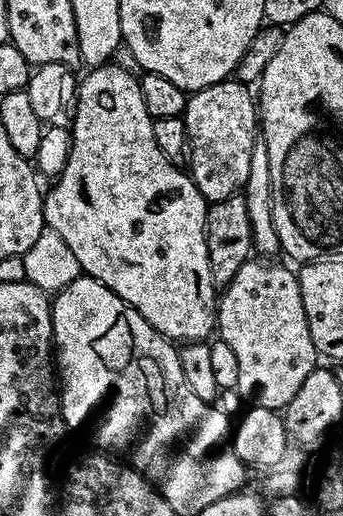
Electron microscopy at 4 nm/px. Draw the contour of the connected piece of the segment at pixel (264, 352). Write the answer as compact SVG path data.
M251 257L232 277L216 303L216 331L236 353L240 377L236 388L256 407L281 412L296 397L304 377L316 366L314 342L300 297L297 274L278 261Z

